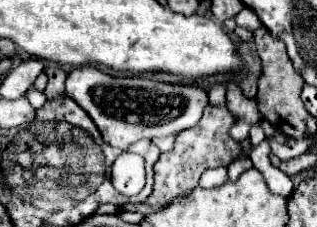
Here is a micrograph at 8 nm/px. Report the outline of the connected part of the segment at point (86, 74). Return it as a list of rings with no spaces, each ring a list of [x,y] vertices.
[[[80,66],[66,78],[66,96],[78,102],[98,126],[106,144],[126,150],[142,138],[178,134],[192,128],[208,106],[208,90],[198,84],[164,84],[138,76],[110,76],[96,66]]]

